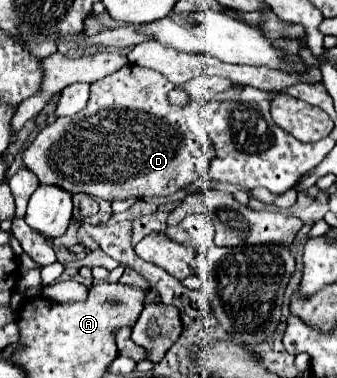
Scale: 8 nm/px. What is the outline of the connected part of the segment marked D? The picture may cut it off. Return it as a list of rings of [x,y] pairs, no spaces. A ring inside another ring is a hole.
[[[128,64],[90,86],[90,100],[84,110],[74,116],[56,118],[52,124],[42,128],[36,140],[26,148],[24,164],[36,172],[40,184],[56,184],[70,194],[86,192],[108,202],[176,194],[178,190],[184,190],[198,182],[212,164],[210,157],[214,156],[216,148],[206,132],[202,108],[214,100],[216,94],[226,92],[234,86],[238,84],[220,76],[194,78],[184,84],[184,90],[190,96],[190,104],[184,108],[172,108],[168,104],[168,92],[174,86],[154,70]]]

